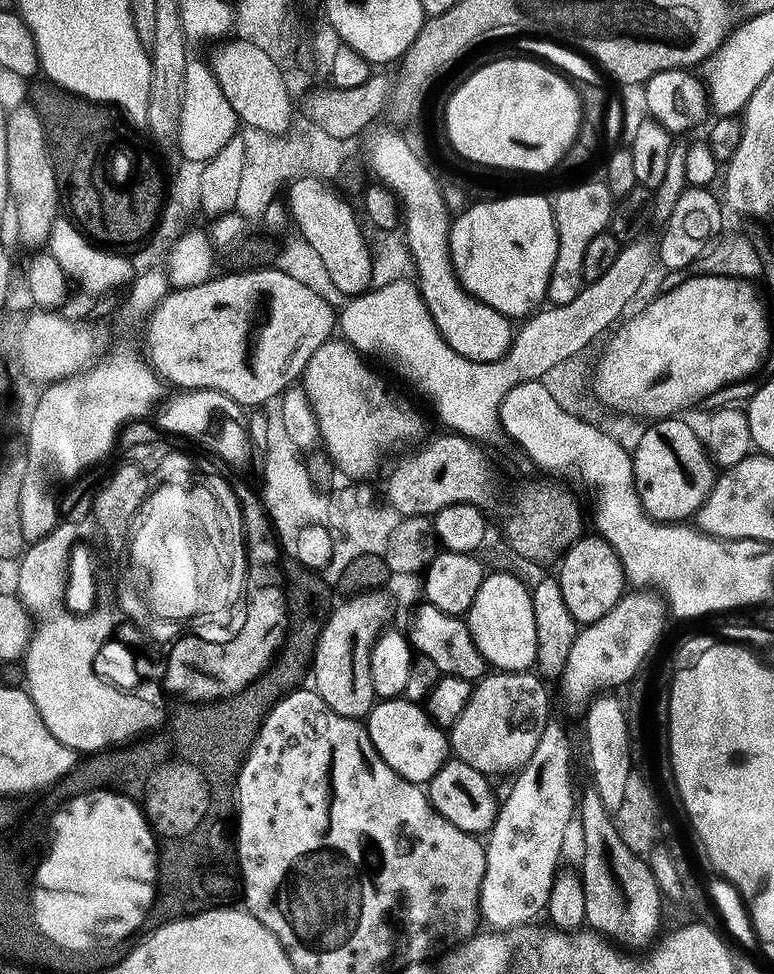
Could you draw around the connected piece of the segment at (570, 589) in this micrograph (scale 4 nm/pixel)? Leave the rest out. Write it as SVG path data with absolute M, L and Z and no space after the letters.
M599 534L591 535L581 535L559 561L558 583L562 602L580 626L590 625L602 618L626 592L626 579L618 554Z

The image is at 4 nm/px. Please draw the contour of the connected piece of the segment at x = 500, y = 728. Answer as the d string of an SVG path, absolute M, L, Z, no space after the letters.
M531 671L490 672L482 676L472 689L470 702L449 729L449 747L455 759L464 761L487 776L516 772L528 763L541 737L545 724L550 720L550 696L545 681Z

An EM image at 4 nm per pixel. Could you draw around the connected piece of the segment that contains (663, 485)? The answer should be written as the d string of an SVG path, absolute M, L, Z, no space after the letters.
M665 418L647 425L640 433L636 448L631 450L633 462L633 478L636 492L640 496L640 504L645 514L654 521L684 522L695 517L704 504L705 498L716 484L718 475L711 458L706 453L698 434L691 423L684 418Z

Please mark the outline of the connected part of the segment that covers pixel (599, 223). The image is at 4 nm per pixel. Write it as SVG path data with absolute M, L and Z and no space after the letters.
M599 179L564 188L557 196L551 197L552 213L558 230L558 254L554 254L554 270L550 270L550 282L546 297L549 305L573 302L585 288L582 261L585 259L586 246L592 238L609 227L612 218L614 197L604 182Z

